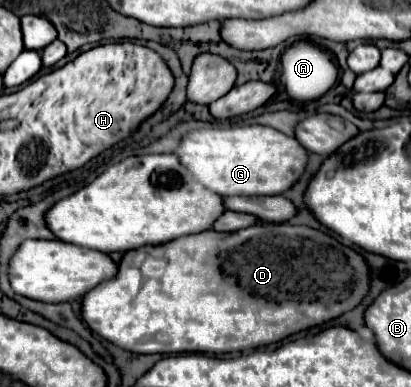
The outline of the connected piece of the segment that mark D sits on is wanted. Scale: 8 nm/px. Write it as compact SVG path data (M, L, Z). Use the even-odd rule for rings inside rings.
M252 225L234 233L218 233L218 231L202 231L202 233L194 233L194 235L184 235L178 237L174 241L168 241L164 245L144 245L138 249L132 249L128 253L122 255L120 263L118 263L118 271L114 277L98 283L94 289L86 291L80 297L80 313L82 313L82 321L94 331L98 333L102 339L114 343L120 349L126 349L130 353L238 353L238 351L246 351L246 349L256 349L256 347L264 347L270 343L276 343L288 335L294 335L298 331L304 331L308 327L320 325L328 319L334 319L350 309L354 309L362 297L368 291L368 267L362 259L360 253L356 253L352 247L342 245L338 239L304 227L304 225Z

